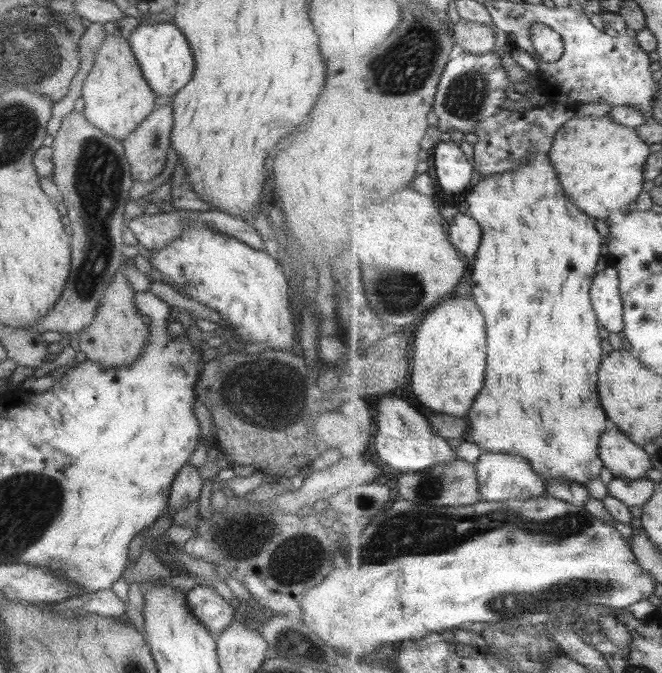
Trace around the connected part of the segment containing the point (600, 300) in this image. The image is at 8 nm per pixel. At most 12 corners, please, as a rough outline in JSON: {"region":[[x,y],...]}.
{"region":[[600,271],[591,293],[601,326],[625,332],[620,271]]}

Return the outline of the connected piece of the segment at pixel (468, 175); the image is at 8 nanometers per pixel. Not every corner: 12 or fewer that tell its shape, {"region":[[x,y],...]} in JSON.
{"region":[[442,141],[435,168],[446,193],[471,190],[476,167],[460,143]]}

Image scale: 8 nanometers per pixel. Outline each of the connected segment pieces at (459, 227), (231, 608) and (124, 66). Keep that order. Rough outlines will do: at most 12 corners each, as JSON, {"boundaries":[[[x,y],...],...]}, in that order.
{"boundaries":[[[467,213],[449,223],[449,236],[467,260],[478,258],[484,232]],[[194,586],[186,603],[212,636],[235,618],[236,605],[213,586]],[[106,35],[83,81],[84,118],[123,141],[156,94],[126,38]]]}

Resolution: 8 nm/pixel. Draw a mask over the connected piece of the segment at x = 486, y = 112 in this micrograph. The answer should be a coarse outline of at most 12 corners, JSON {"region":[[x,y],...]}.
{"region":[[458,52],[434,111],[441,131],[476,133],[512,86],[495,53]]}

